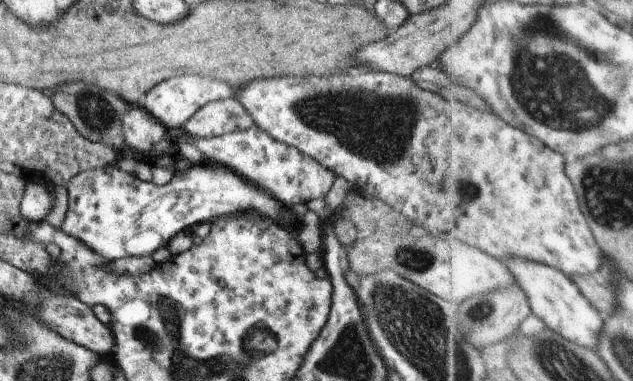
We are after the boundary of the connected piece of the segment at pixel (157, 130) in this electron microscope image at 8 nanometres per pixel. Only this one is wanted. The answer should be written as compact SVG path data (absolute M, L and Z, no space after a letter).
M128 105L128 113L122 117L122 135L132 151L149 158L152 145L168 138L167 128L145 111L142 105Z

